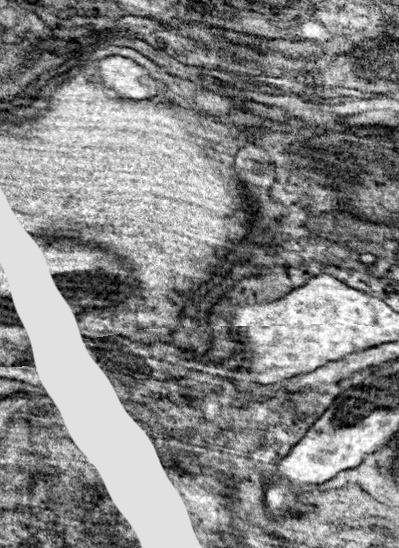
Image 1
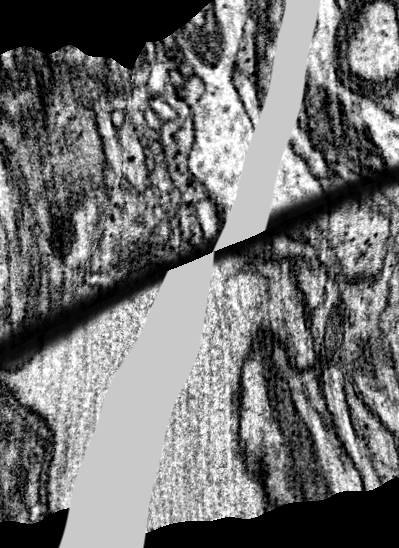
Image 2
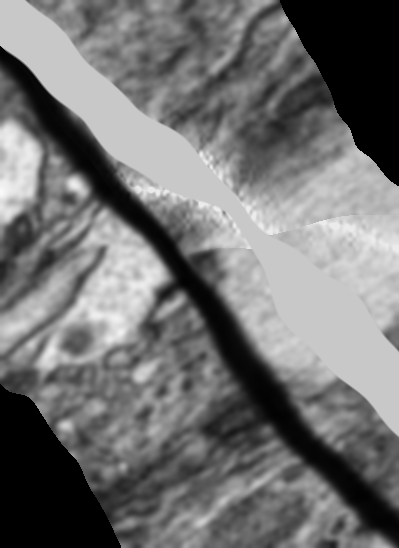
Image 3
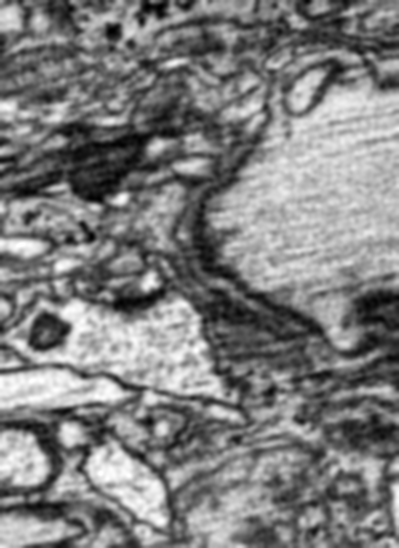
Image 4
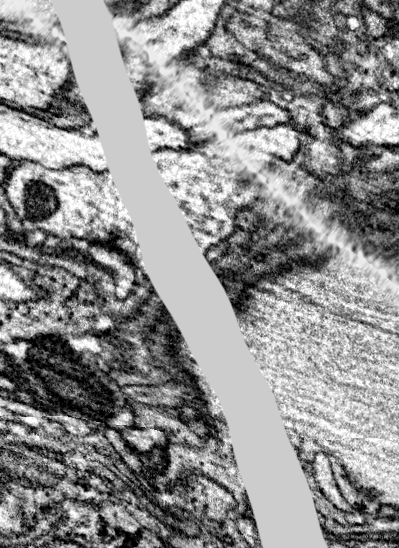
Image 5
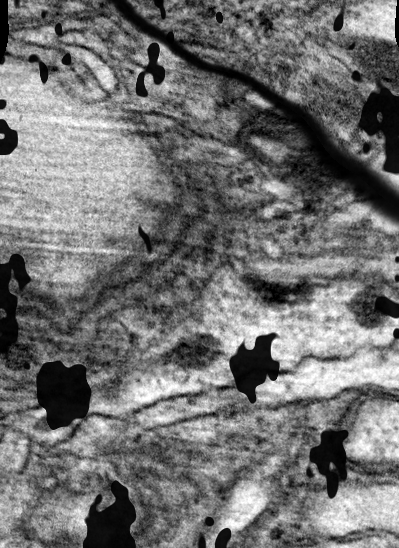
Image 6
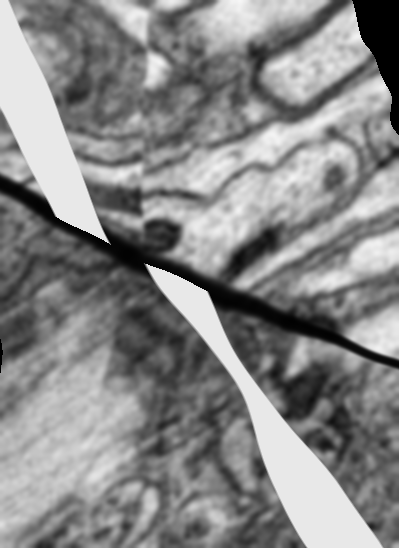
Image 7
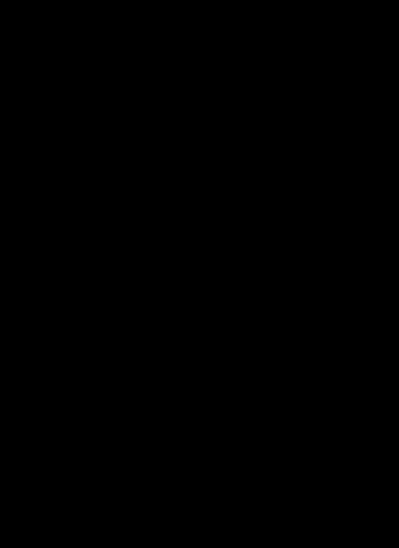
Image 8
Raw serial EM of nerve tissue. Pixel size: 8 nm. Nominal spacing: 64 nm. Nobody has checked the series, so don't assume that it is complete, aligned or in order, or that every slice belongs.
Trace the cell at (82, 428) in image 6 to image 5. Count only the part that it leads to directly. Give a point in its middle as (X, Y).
(334, 116)

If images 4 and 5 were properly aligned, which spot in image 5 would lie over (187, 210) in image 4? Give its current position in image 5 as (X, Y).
(140, 351)

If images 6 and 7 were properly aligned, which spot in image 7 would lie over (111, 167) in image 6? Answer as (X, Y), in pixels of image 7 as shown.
(116, 409)

